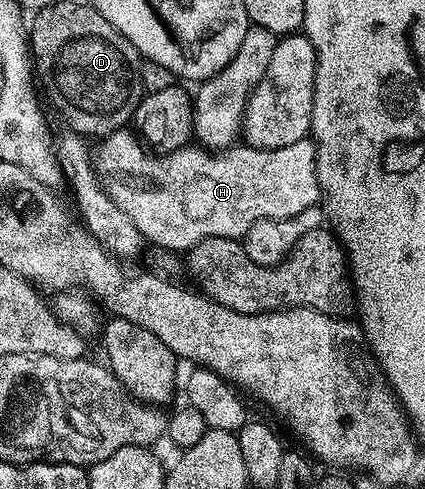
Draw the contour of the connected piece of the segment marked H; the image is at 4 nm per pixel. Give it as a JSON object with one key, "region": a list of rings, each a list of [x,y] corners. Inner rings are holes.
{"region":[[[116,131],[108,134],[98,142],[99,150],[96,148],[93,153],[93,166],[96,176],[99,177],[99,183],[104,192],[107,193],[109,199],[113,199],[113,203],[117,203],[117,207],[121,207],[121,211],[125,211],[125,215],[129,215],[129,219],[133,219],[133,227],[137,227],[137,231],[141,231],[144,242],[160,245],[163,249],[180,249],[186,251],[192,249],[199,241],[204,241],[207,237],[230,237],[232,239],[242,238],[247,233],[249,227],[261,219],[271,217],[273,220],[285,219],[286,217],[296,217],[301,211],[305,211],[311,205],[316,204],[320,200],[319,180],[317,179],[317,171],[315,170],[315,142],[310,139],[304,139],[297,143],[289,143],[289,147],[277,147],[276,149],[254,149],[252,145],[246,143],[236,143],[230,147],[224,148],[222,151],[212,151],[207,147],[184,147],[173,151],[172,153],[164,153],[156,155],[154,152],[145,148],[144,142],[140,140],[134,132]]]}

